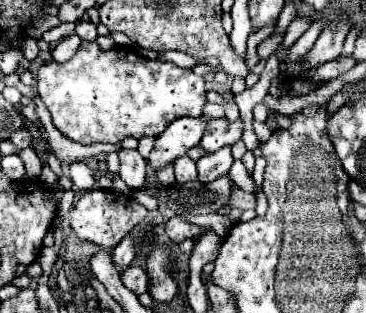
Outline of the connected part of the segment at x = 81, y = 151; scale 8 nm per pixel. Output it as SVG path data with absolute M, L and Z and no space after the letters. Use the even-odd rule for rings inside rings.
M35 94L35 104L37 104L37 116L41 118L47 136L49 136L49 144L53 148L53 152L57 154L57 158L61 162L75 162L75 160L85 160L89 156L97 156L97 154L109 154L109 152L119 152L121 146L119 144L91 144L91 146L83 146L77 144L73 140L69 140L67 136L63 136L51 122L51 114L45 108L45 104L41 102L39 94Z

